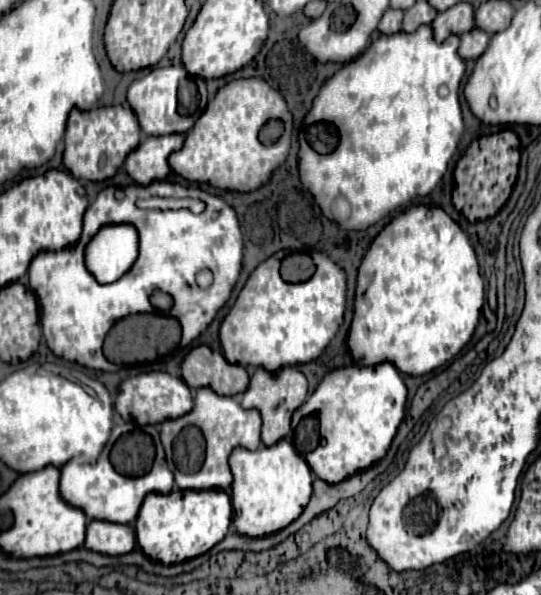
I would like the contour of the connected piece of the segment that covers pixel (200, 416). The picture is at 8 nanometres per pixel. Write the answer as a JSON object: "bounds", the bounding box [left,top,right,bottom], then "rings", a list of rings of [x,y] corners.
{"bounds":[161,387,261,491],"rings":[[[201,387],[195,393],[195,405],[193,409],[179,417],[179,419],[167,419],[161,427],[161,443],[165,449],[165,457],[169,463],[171,473],[175,475],[175,483],[181,491],[189,489],[223,489],[229,491],[233,483],[231,469],[227,465],[227,457],[235,447],[245,449],[257,449],[261,445],[261,415],[255,409],[243,409],[233,397],[223,397],[211,391],[209,387]]]}

